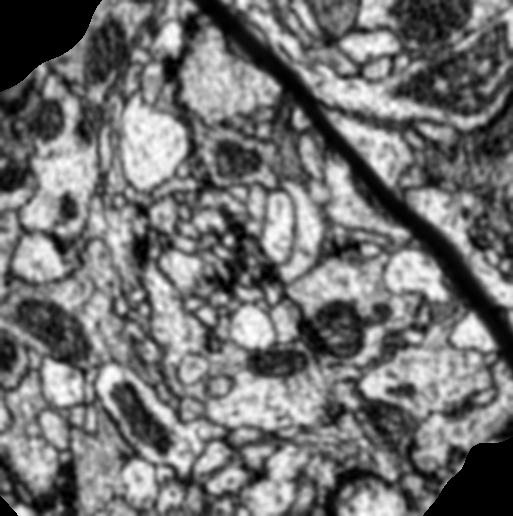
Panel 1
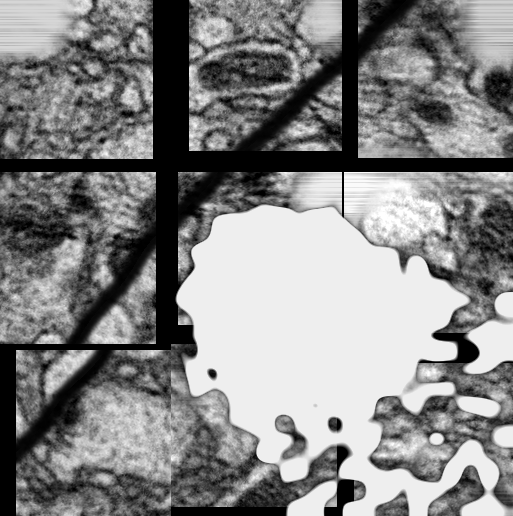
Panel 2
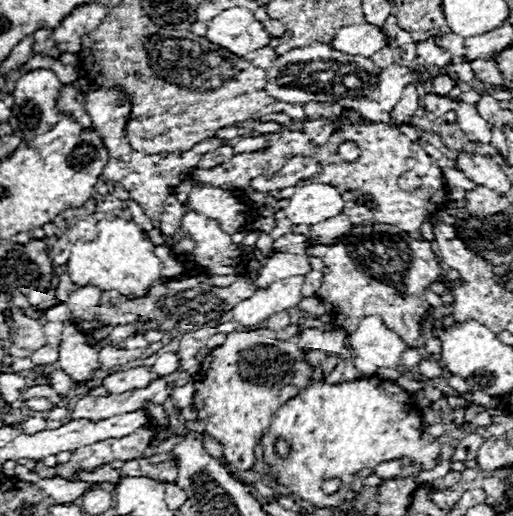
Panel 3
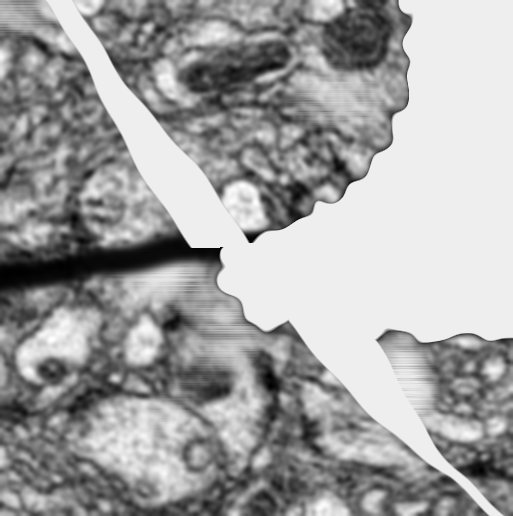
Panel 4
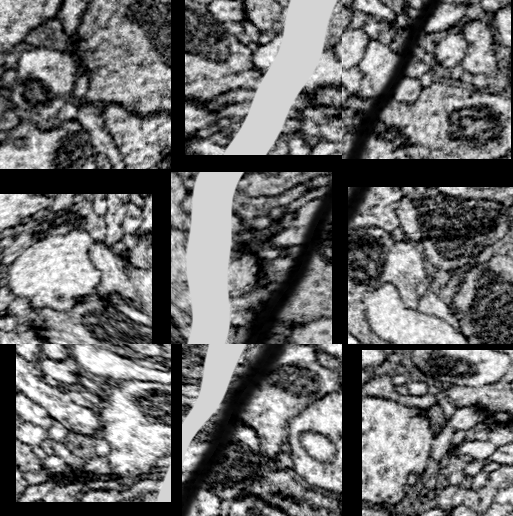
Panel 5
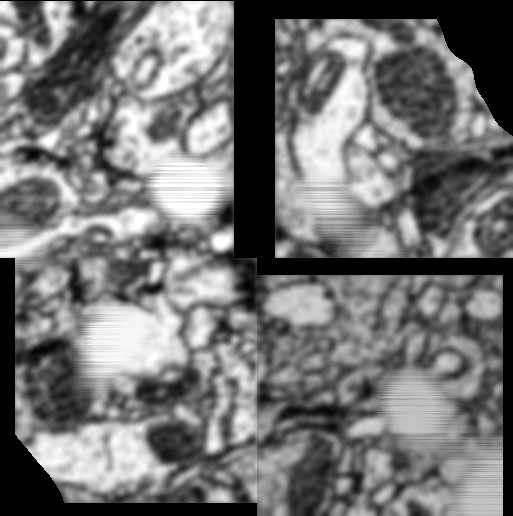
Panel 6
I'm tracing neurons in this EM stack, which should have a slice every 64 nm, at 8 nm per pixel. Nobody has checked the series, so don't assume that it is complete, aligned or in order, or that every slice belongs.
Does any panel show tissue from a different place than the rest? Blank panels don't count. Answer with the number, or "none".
none

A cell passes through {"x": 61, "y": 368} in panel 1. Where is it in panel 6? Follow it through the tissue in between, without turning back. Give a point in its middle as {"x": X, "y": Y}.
{"x": 341, "y": 485}

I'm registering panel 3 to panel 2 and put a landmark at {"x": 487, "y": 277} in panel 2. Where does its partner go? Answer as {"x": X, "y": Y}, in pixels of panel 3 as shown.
{"x": 1, "y": 306}

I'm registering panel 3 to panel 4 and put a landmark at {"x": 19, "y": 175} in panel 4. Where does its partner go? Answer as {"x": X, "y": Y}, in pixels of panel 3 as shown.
{"x": 493, "y": 159}

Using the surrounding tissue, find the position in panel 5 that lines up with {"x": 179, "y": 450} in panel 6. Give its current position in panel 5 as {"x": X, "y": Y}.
{"x": 66, "y": 144}

